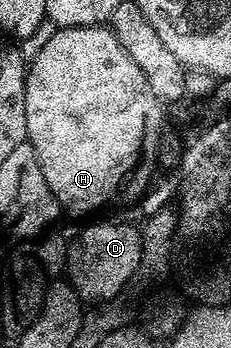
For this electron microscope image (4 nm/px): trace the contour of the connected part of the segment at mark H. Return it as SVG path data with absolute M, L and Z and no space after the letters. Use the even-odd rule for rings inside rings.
M58 28L51 42L28 61L25 105L27 143L35 150L39 170L43 170L51 194L64 211L66 208L77 216L89 216L120 204L136 205L144 196L158 163L163 108L155 94L151 94L143 70L119 46L119 38L115 38L112 28Z

